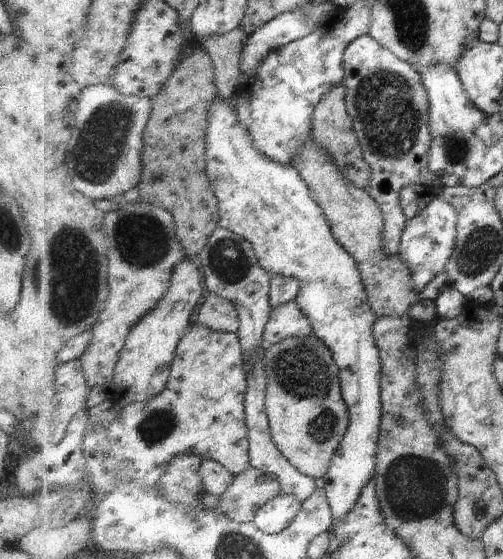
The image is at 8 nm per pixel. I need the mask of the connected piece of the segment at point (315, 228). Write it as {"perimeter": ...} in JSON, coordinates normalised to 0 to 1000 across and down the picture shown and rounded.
{"perimeter":[[[437,174],[425,181],[423,190],[416,195],[416,220],[417,225],[412,231],[416,240],[412,242],[412,308],[419,327],[423,329],[425,343],[435,358],[435,377],[437,377],[437,397],[435,404],[445,406],[447,410],[459,411],[467,415],[473,422],[491,429],[505,442],[507,453],[515,462],[515,470],[521,474],[525,483],[537,492],[569,492],[575,496],[590,497],[598,504],[598,521],[594,522],[592,540],[598,553],[606,558],[606,564],[614,567],[616,576],[622,583],[624,601],[632,603],[636,608],[642,608],[652,623],[662,630],[664,644],[672,653],[674,664],[678,665],[678,692],[682,694],[682,710],[686,721],[694,730],[694,769],[688,771],[686,785],[680,789],[676,801],[670,805],[670,812],[662,816],[662,826],[654,837],[654,848],[648,850],[642,859],[646,868],[642,869],[658,914],[660,914],[660,937],[656,952],[664,950],[676,936],[684,936],[688,928],[694,927],[696,916],[702,914],[702,909],[708,905],[712,893],[718,891],[718,884],[724,878],[728,868],[734,866],[736,857],[744,855],[746,844],[750,843],[750,801],[753,787],[757,785],[757,748],[759,748],[759,703],[757,703],[757,687],[755,676],[761,674],[761,669],[755,665],[763,665],[761,653],[755,651],[755,624],[753,619],[748,619],[748,612],[744,612],[744,592],[742,583],[744,576],[748,576],[750,562],[742,556],[742,551],[734,546],[732,524],[726,517],[726,508],[722,506],[718,487],[712,483],[710,467],[704,465],[704,460],[670,431],[670,426],[664,422],[662,408],[656,408],[654,394],[648,390],[646,379],[640,376],[640,370],[628,361],[622,343],[614,335],[614,329],[608,329],[608,324],[600,318],[600,313],[592,308],[592,302],[584,301],[581,293],[563,295],[543,286],[537,286],[525,274],[519,274],[505,259],[503,259],[503,243],[501,238],[481,222],[477,209],[473,208],[469,190],[461,188],[455,181],[449,181],[443,174]]]}

